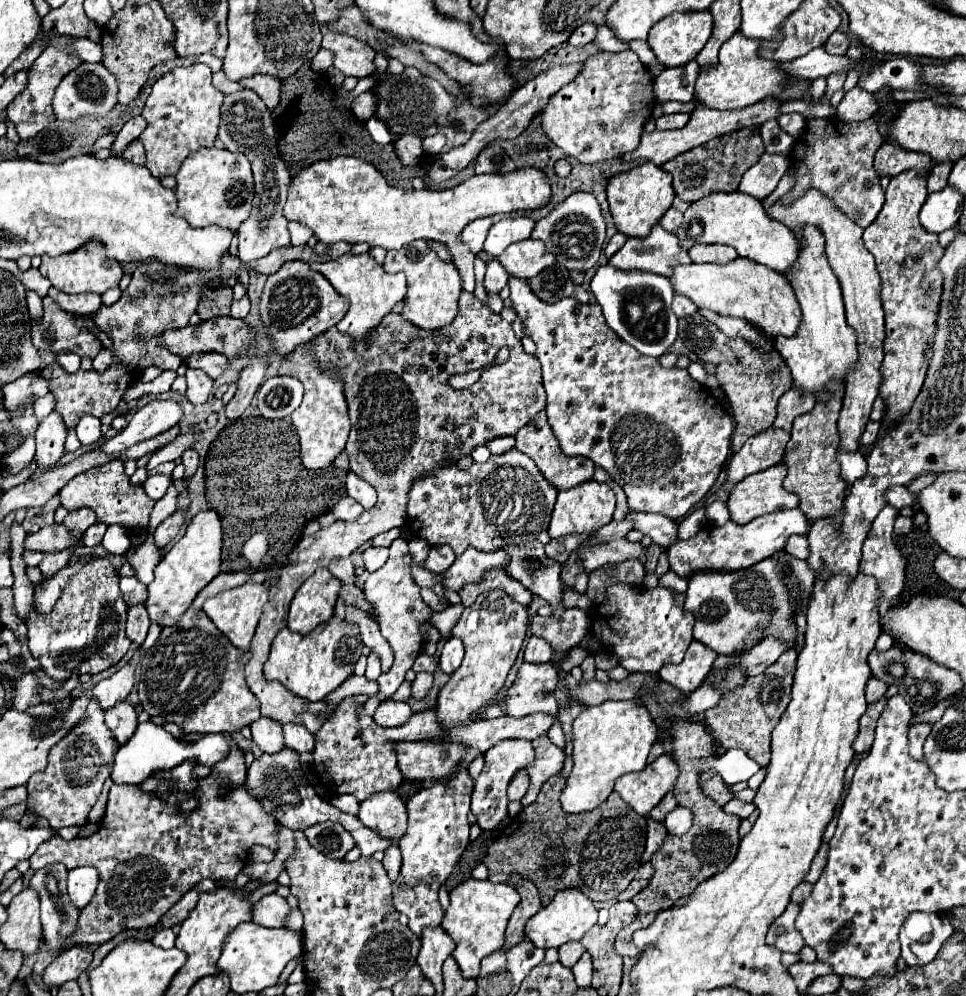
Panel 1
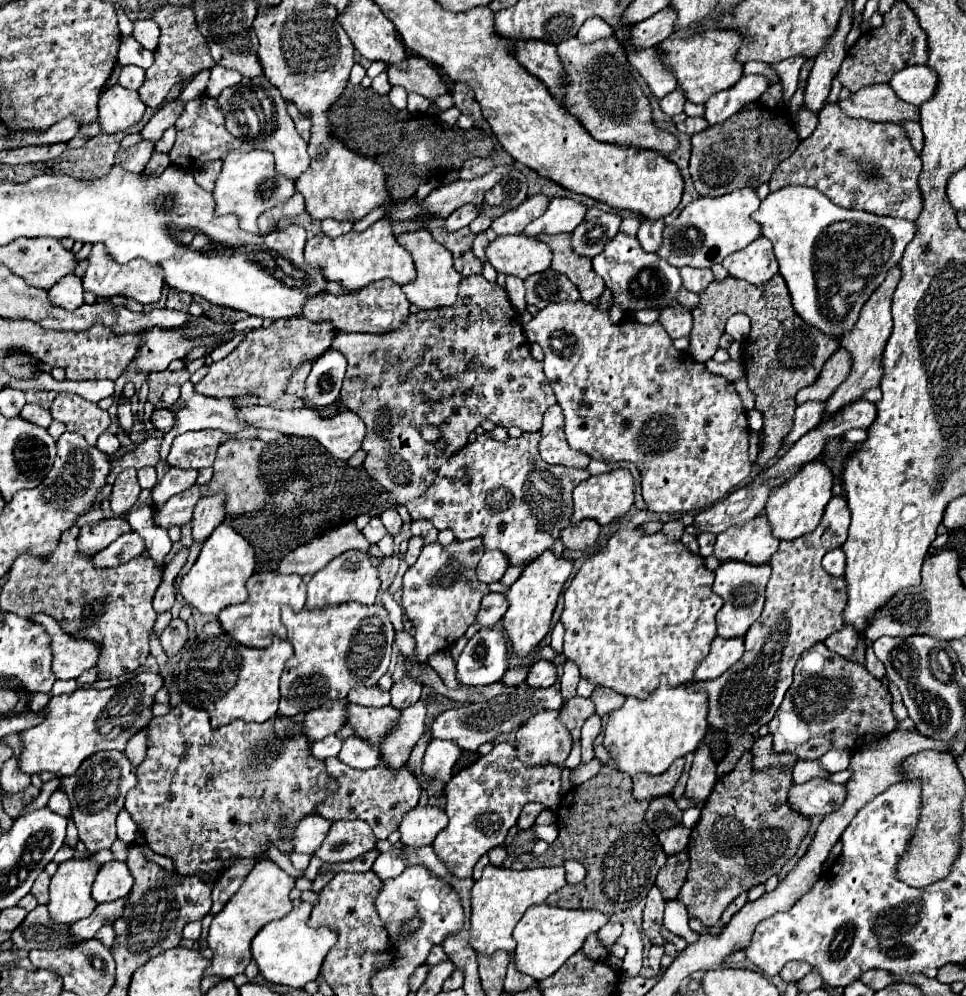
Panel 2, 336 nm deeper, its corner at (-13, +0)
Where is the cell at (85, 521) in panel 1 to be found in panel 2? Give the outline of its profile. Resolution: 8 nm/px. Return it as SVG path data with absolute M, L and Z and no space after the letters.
M124 469L118 477L116 477L116 483L112 487L112 497L110 497L110 507L112 511L120 517L124 515L126 511L130 511L136 501L138 501L138 495L140 495L142 487L138 483L138 477L136 477L136 469Z

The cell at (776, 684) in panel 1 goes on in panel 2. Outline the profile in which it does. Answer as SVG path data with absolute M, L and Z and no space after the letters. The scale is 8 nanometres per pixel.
M824 643L804 651L794 669L794 685L770 721L776 753L794 753L798 759L820 759L830 749L858 749L884 737L896 727L892 697L866 667L832 653Z

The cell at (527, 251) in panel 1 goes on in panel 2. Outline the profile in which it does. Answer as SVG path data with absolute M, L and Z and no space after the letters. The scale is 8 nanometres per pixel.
M504 235L496 237L486 251L488 263L504 275L516 275L526 279L534 273L542 273L550 267L552 253L548 245L536 237Z

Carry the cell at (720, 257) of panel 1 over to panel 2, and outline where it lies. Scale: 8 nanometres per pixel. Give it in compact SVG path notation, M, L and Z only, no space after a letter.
M758 237L746 249L728 255L722 265L732 277L744 279L752 285L762 285L778 273L778 261L772 243L766 237Z

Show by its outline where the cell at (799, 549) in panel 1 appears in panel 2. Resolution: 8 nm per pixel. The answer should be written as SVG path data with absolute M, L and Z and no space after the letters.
M834 549L834 551L828 551L824 561L822 561L824 569L834 575L834 577L842 577L844 575L844 565L846 565L846 557L844 557L844 551L842 549Z

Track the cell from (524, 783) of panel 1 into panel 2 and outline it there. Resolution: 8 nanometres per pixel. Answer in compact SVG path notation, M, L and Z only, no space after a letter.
M528 803L528 805L522 809L520 819L518 819L518 823L516 823L518 831L522 831L522 829L530 829L530 827L534 825L536 817L538 817L542 811L544 811L544 807L542 807L540 803Z

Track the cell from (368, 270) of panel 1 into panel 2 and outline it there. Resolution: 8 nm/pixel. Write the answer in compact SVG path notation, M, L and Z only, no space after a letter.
M380 219L360 233L350 231L336 239L318 233L316 237L306 241L306 261L310 265L316 265L328 281L336 281L346 287L370 285L382 279L392 279L398 285L406 285L416 277L412 255L396 241L392 233L392 223L388 219Z

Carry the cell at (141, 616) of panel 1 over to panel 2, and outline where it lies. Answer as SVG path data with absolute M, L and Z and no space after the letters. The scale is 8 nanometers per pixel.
M174 619L170 623L170 627L160 635L160 643L162 643L168 657L174 657L176 653L180 653L184 649L184 645L188 643L186 623L182 619Z

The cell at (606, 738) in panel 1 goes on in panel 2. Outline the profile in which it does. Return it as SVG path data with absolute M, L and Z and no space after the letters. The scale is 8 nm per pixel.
M694 679L678 687L660 685L648 699L626 697L626 703L612 711L606 723L604 747L616 759L620 771L634 775L646 771L650 775L664 773L674 759L698 749L708 733L708 693L694 689Z

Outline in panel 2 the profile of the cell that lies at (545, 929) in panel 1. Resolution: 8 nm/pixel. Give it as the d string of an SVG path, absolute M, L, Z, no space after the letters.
M536 905L530 907L520 923L514 929L514 939L516 939L516 951L514 951L514 965L520 973L538 979L546 979L556 969L560 969L582 945L584 939L604 927L608 921L606 915L596 913L596 911L572 911L572 909L560 909L560 907L550 907L550 905Z

